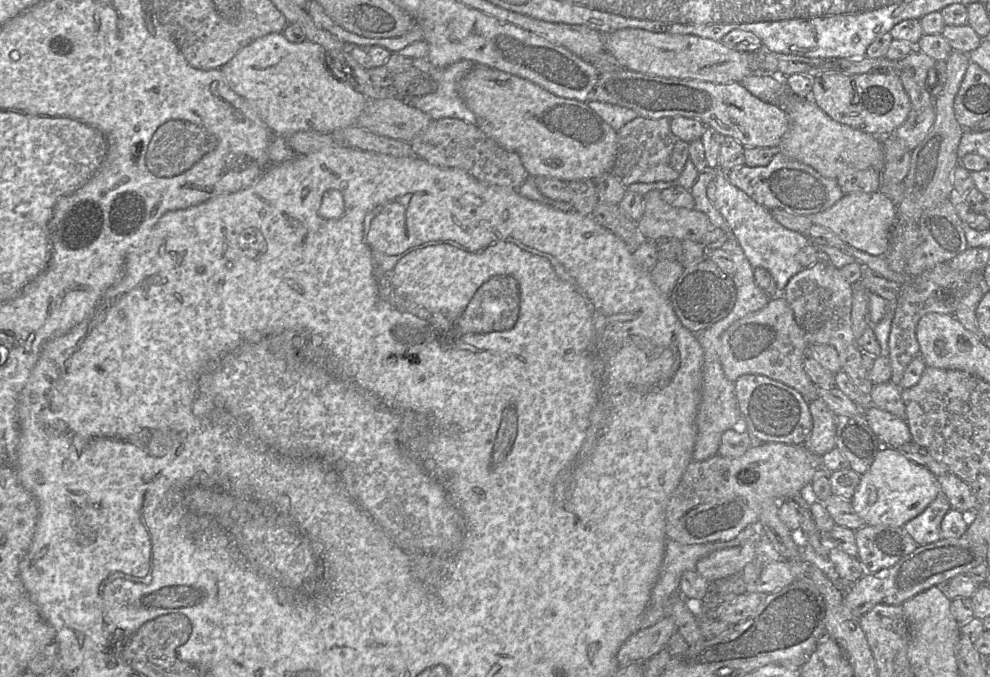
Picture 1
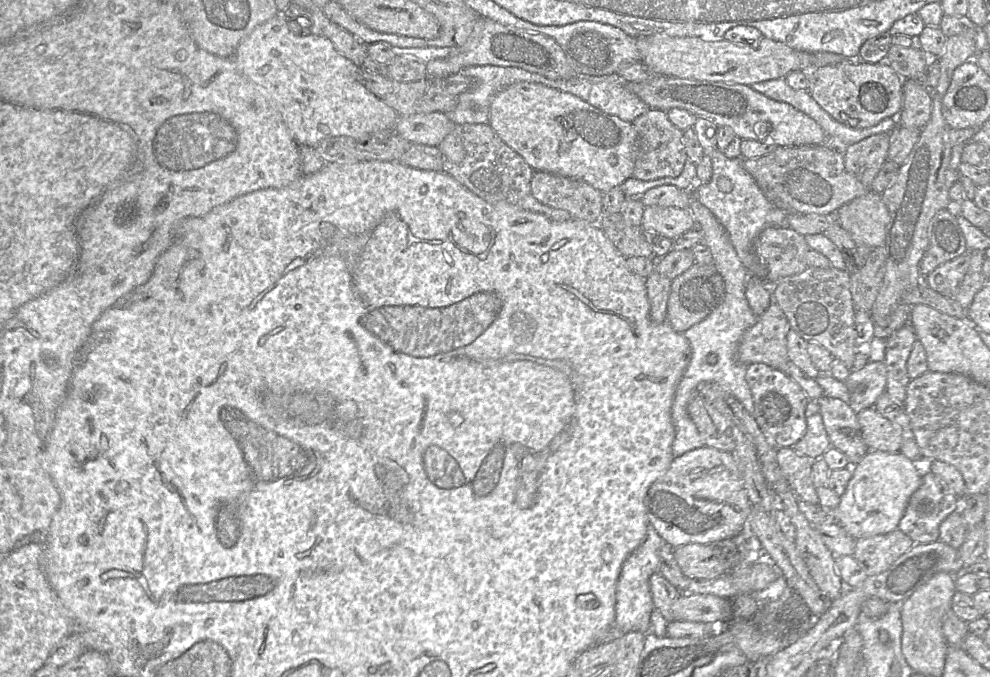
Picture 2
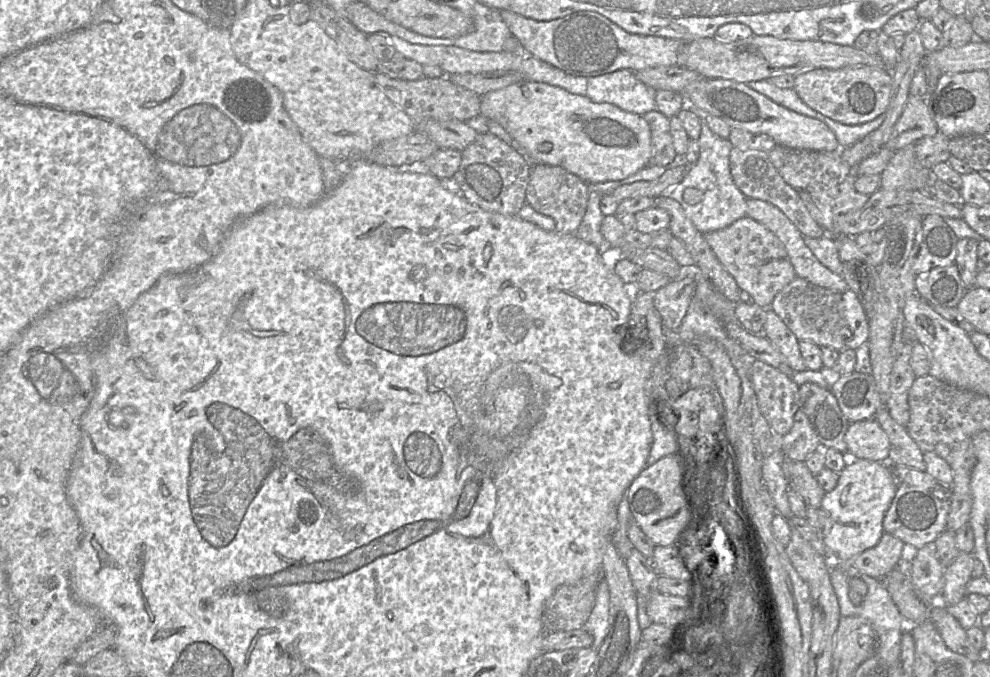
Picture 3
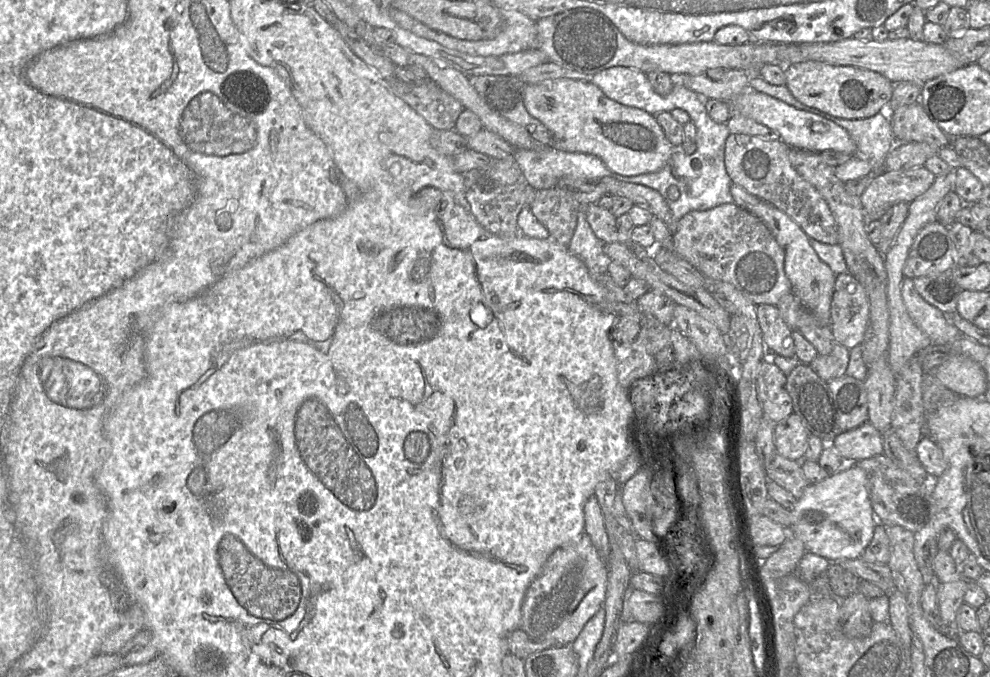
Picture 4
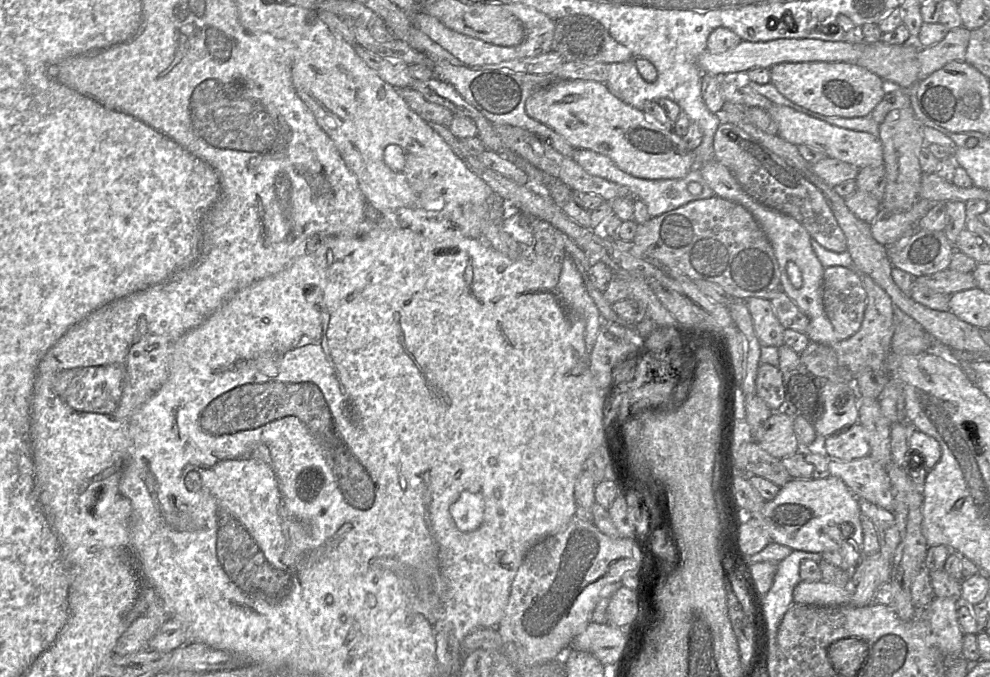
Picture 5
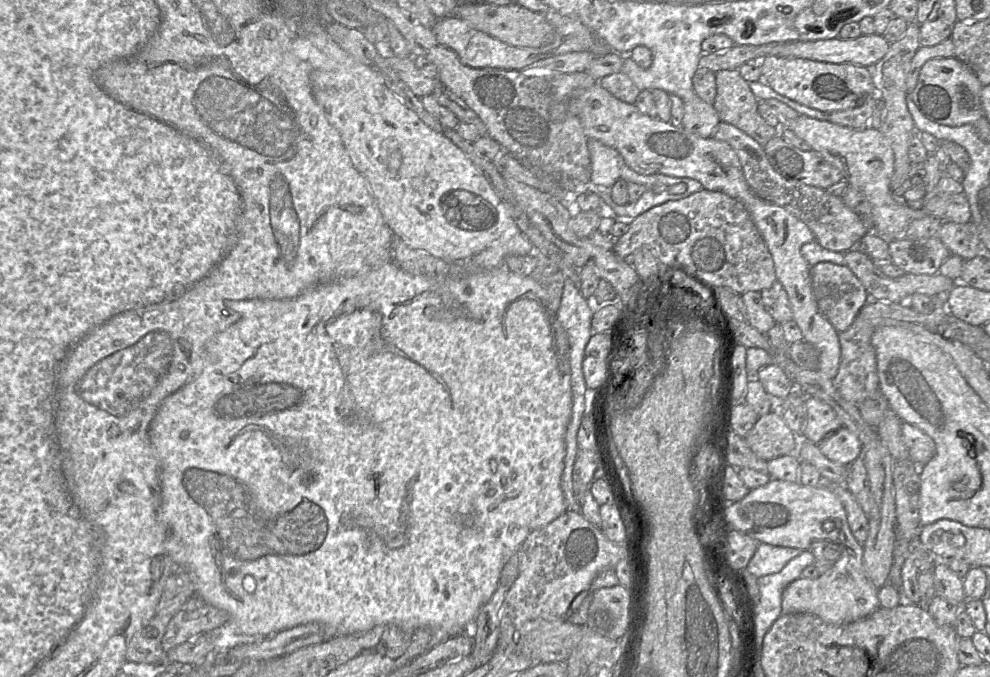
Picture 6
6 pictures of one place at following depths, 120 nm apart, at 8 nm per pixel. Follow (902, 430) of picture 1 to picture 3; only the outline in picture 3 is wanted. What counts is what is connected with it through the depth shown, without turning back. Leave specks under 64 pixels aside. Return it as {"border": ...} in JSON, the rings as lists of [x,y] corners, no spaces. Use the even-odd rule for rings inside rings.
{"border":[[[875,418],[849,425],[844,440],[850,459],[888,462],[890,442],[886,432]]]}

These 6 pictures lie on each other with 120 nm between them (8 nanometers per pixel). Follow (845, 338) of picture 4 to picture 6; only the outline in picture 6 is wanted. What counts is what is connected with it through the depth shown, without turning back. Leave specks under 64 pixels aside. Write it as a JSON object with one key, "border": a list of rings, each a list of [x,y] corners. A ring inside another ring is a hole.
{"border":[[[819,262],[810,269],[812,290],[822,315],[839,332],[852,325],[863,306],[869,301],[869,294],[857,276],[847,267],[832,262]]]}

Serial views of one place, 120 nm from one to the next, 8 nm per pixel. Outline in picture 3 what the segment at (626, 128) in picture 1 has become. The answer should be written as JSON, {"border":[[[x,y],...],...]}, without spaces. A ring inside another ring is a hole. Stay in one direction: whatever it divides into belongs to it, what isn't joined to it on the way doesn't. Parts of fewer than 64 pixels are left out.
{"border":[[[653,110],[642,115],[650,127],[652,154],[650,166],[667,166],[677,155],[672,135],[670,133],[669,118],[659,110]]]}

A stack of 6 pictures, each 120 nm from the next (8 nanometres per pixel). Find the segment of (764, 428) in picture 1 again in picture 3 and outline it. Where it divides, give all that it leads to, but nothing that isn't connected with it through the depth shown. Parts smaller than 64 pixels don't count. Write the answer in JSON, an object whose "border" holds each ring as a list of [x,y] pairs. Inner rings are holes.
{"border":[[[759,360],[751,366],[751,381],[761,413],[772,431],[778,437],[784,436],[791,430],[795,413],[800,409],[799,385],[778,369]]]}

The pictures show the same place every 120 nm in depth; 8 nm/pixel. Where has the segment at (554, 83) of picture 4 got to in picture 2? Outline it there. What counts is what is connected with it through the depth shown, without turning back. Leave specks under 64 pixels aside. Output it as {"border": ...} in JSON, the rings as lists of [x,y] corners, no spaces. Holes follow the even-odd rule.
{"border":[[[539,83],[513,84],[496,94],[491,101],[488,124],[534,171],[579,179],[602,193],[632,177],[637,158],[637,133],[632,123],[607,114],[571,93]]]}

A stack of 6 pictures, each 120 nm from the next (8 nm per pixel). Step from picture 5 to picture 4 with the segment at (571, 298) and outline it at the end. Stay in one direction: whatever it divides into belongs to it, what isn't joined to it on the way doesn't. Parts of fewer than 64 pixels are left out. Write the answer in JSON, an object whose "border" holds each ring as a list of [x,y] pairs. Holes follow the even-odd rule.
{"border":[[[580,207],[580,210],[578,212],[578,218],[577,218],[577,225],[575,228],[575,231],[573,233],[573,236],[570,240],[570,243],[568,245],[568,250],[577,256],[588,268],[590,275],[597,281],[598,277],[600,275],[603,275],[605,273],[599,272],[598,267],[598,258],[601,254],[603,254],[603,243],[601,240],[599,240],[594,232],[592,231],[589,223],[587,222],[586,213],[585,210],[582,207]]]}

